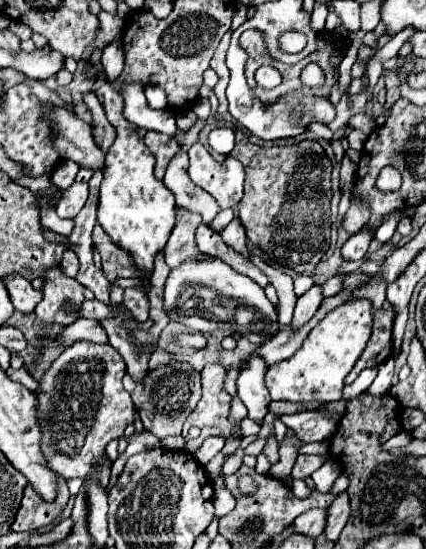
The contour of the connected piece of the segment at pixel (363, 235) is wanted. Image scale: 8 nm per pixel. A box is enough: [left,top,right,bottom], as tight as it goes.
[342,226,372,262]

